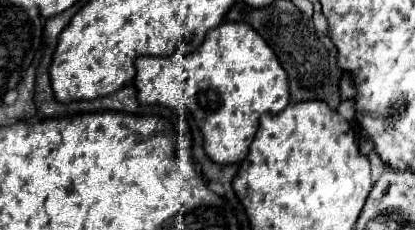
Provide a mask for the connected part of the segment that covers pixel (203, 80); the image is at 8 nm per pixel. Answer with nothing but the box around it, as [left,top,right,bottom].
[137,21,289,163]

